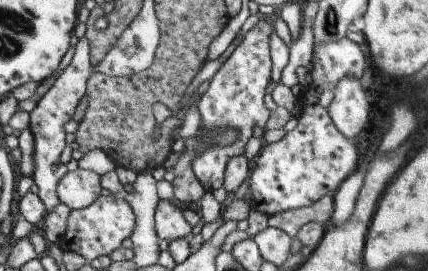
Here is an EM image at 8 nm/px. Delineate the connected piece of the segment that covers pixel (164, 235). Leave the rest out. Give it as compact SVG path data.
M170 199L159 200L155 212L155 230L160 240L189 239L192 236L193 226L185 220L181 209Z

